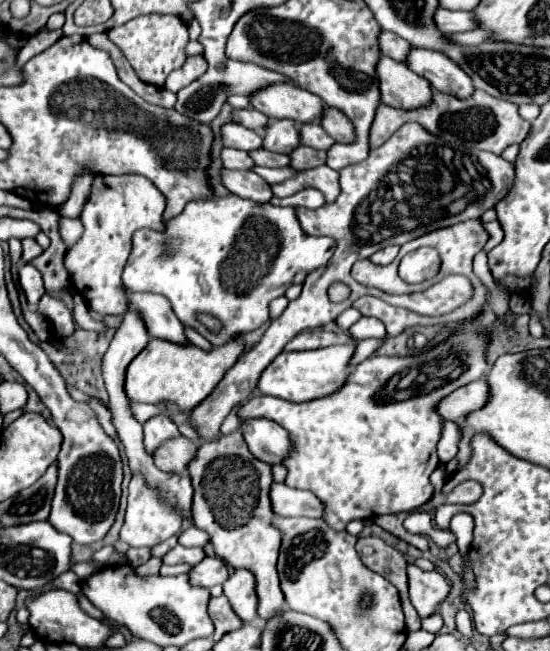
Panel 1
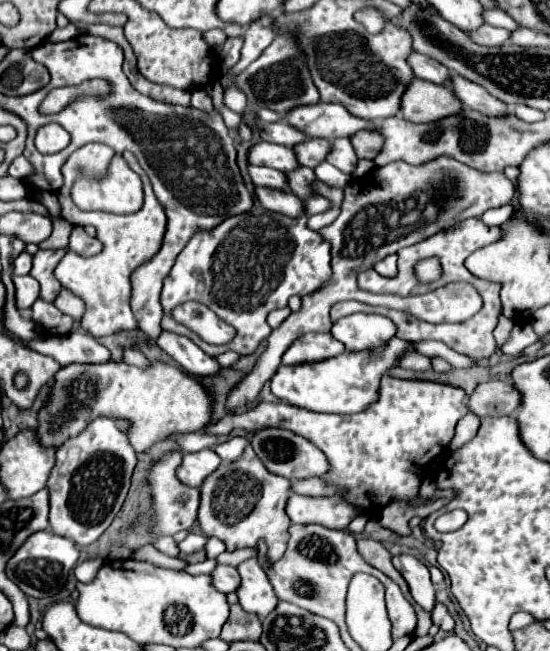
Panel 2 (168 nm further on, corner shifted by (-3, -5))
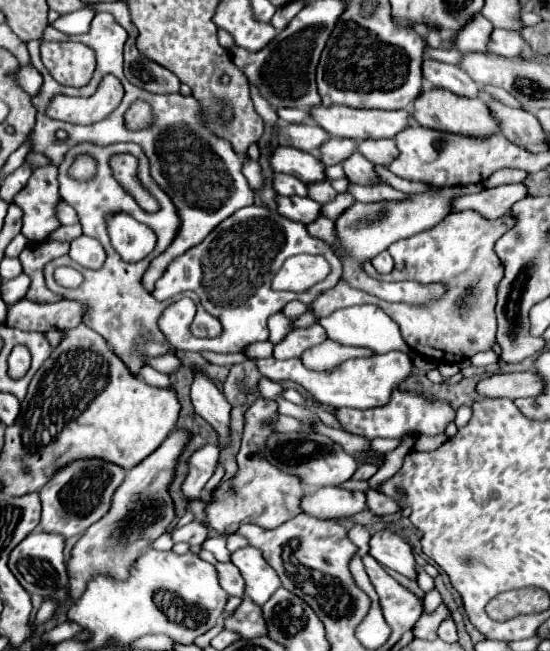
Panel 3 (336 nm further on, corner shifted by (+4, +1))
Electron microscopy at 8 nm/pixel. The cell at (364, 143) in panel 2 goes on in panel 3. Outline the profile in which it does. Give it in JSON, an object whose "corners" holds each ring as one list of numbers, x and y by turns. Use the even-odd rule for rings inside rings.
{"corners":[[367,139,367,141,361,141,359,143,359,153,363,153,371,163,381,165,381,167,387,167,399,155,393,139,377,139,377,141]]}

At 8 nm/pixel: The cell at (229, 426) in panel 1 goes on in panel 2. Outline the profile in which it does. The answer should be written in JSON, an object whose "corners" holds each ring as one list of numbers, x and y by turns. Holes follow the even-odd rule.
{"corners":[[232,437,232,439,228,439,226,443,222,443,222,445,218,445,214,451,218,453,218,457,222,459,222,461,236,461,240,455,242,455,242,449,248,445,248,439,244,439,244,437]]}

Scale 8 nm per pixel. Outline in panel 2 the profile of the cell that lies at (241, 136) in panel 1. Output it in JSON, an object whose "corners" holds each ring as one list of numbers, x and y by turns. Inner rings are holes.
{"corners":[[260,141,260,143,256,143,248,149,248,163,274,167,282,173,292,171,292,169,298,167,298,161,296,161,292,149,288,149,284,145,268,143,268,141]]}

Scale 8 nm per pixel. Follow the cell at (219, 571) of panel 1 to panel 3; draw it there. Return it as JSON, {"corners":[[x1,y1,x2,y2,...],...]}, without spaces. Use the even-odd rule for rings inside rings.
{"corners":[[217,563,215,567,217,567,217,571,219,571,221,587,223,587,229,595,235,595,235,597,243,599,243,597,245,597,245,581,243,581,239,569,237,569,233,563]]}

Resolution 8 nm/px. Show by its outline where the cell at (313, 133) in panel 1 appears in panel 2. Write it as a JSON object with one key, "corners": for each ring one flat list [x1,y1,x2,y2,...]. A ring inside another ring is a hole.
{"corners":[[334,139,326,161,330,165,338,167,342,173,350,173,356,167,358,157,356,157,356,153,354,153,354,149,352,149,348,139]]}

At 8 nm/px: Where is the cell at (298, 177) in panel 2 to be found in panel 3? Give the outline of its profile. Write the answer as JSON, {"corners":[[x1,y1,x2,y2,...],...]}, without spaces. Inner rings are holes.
{"corners":[[321,181,321,183,311,183,309,185,309,197,321,205,333,201,337,197,337,191,331,187,329,181]]}

